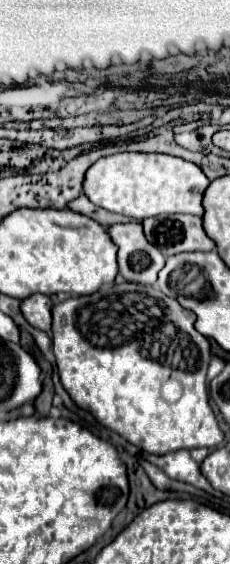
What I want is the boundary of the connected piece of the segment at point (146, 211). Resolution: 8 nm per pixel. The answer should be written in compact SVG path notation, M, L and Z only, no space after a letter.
M122 152L114 156L100 158L86 172L84 194L100 208L124 214L136 220L144 220L158 214L196 214L202 216L202 196L208 188L210 180L200 170L200 166L186 162L168 154L138 154L138 152Z

